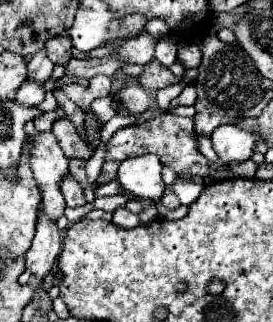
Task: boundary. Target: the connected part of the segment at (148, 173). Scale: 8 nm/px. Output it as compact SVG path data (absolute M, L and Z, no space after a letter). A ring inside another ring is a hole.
M155 154L127 158L119 166L119 182L127 192L133 192L139 198L161 200L167 188L161 170L163 164Z

